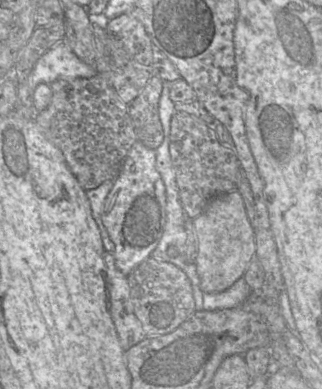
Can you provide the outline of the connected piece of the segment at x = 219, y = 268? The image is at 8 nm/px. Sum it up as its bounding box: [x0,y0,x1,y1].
[192,191,255,292]

